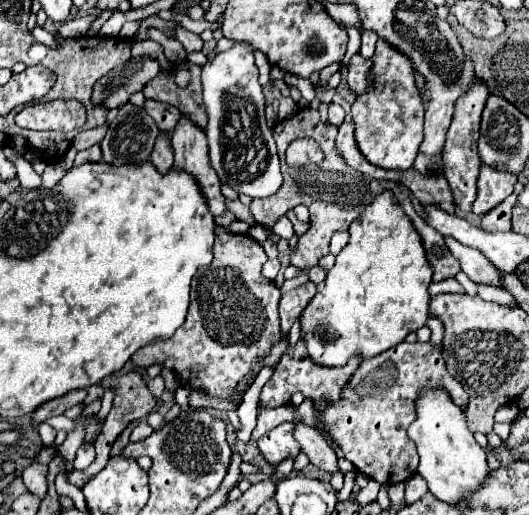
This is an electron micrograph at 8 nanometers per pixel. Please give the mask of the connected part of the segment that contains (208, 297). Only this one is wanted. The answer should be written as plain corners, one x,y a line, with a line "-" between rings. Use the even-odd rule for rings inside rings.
216,226
214,234
214,260
198,268
192,278
186,322
170,338
158,338
142,346
132,356
132,364
144,370
160,362
176,370
182,386
230,398
236,394
236,384
250,370
258,372
264,364
276,364
286,352
288,340
280,338
280,290
260,274
262,264
268,260
262,246
250,236
228,232
224,226
-
260,358
264,360
260,362

